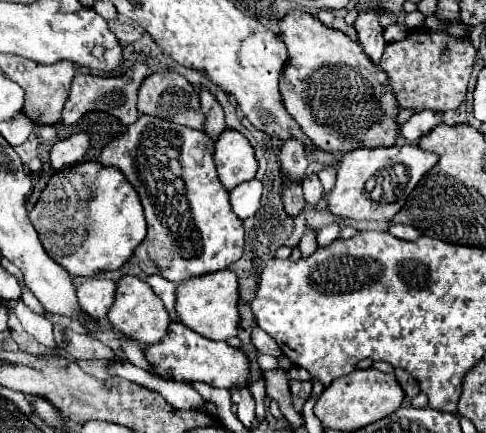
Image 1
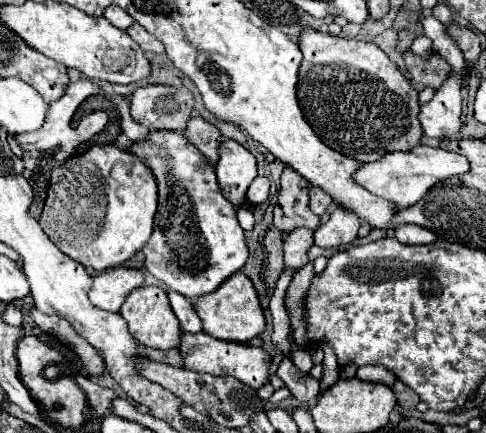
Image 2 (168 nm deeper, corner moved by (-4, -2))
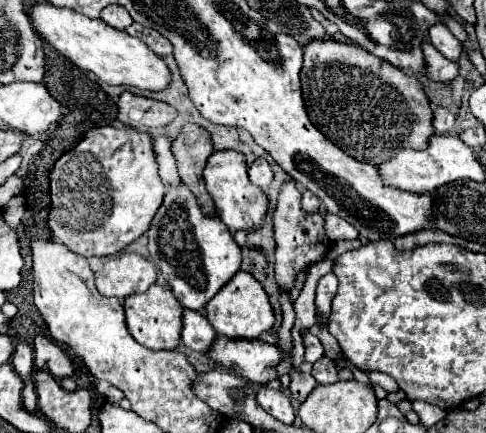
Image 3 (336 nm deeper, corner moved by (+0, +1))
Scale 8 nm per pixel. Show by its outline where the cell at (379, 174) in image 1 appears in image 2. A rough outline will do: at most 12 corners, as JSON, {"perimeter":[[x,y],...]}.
{"perimeter":[[416,146],[362,164],[354,180],[396,210],[470,168],[460,154]]}

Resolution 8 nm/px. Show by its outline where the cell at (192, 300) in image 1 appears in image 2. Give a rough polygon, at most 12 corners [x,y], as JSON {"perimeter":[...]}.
{"perimeter":[[250,278],[198,298],[204,332],[246,342],[266,322]]}

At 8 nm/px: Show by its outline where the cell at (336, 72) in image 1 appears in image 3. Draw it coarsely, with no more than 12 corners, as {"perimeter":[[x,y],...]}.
{"perimeter":[[358,45],[304,47],[308,117],[380,165],[424,149],[418,79]]}

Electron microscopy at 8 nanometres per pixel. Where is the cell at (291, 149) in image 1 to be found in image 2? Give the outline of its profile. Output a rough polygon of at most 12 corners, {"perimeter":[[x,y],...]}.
{"perimeter":[[290,166],[280,176],[274,226],[316,230],[308,208],[308,180]]}

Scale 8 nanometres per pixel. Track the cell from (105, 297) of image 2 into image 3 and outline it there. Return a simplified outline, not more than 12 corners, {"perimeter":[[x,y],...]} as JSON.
{"perimeter":[[138,253],[110,257],[96,273],[106,297],[124,299],[156,283]]}

